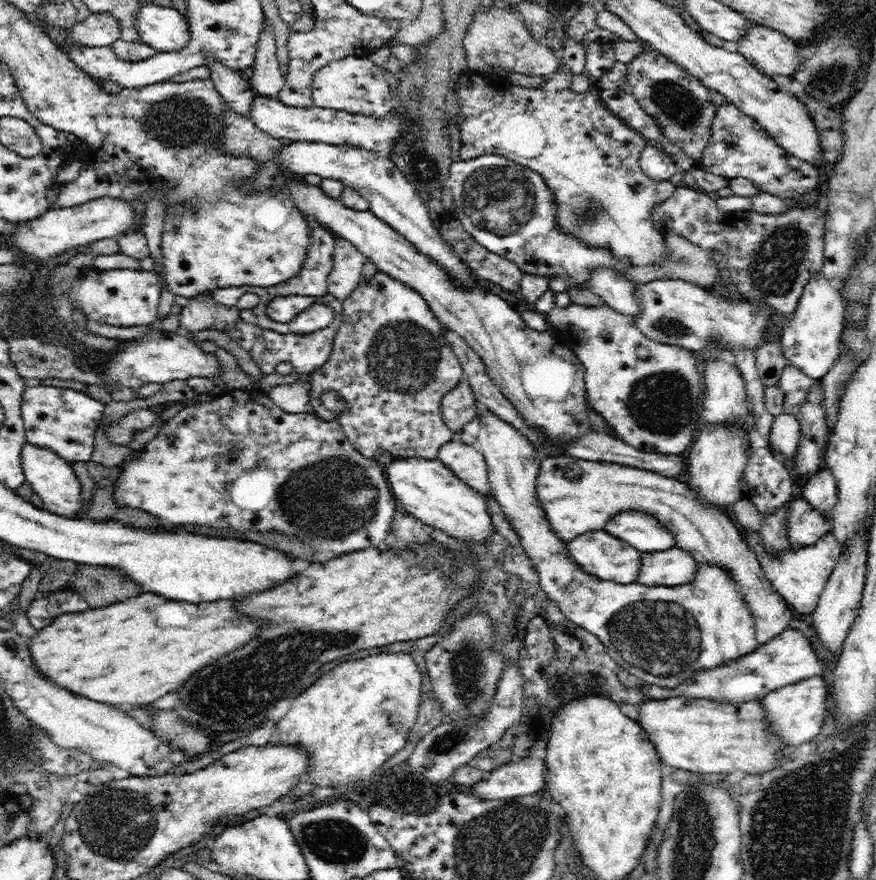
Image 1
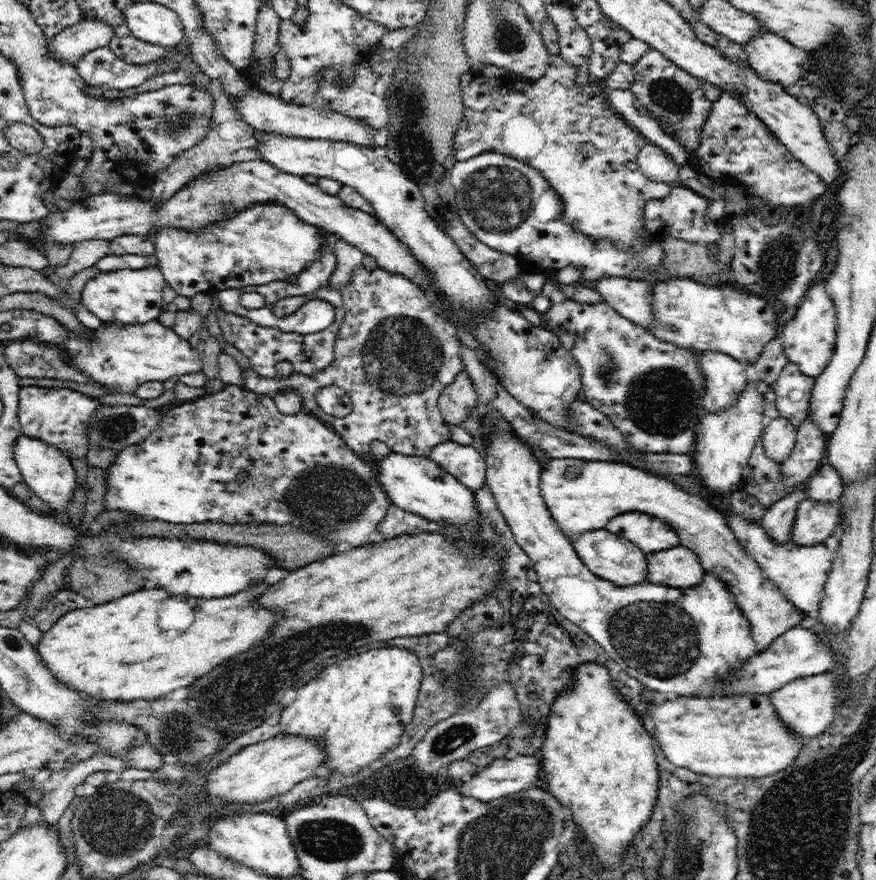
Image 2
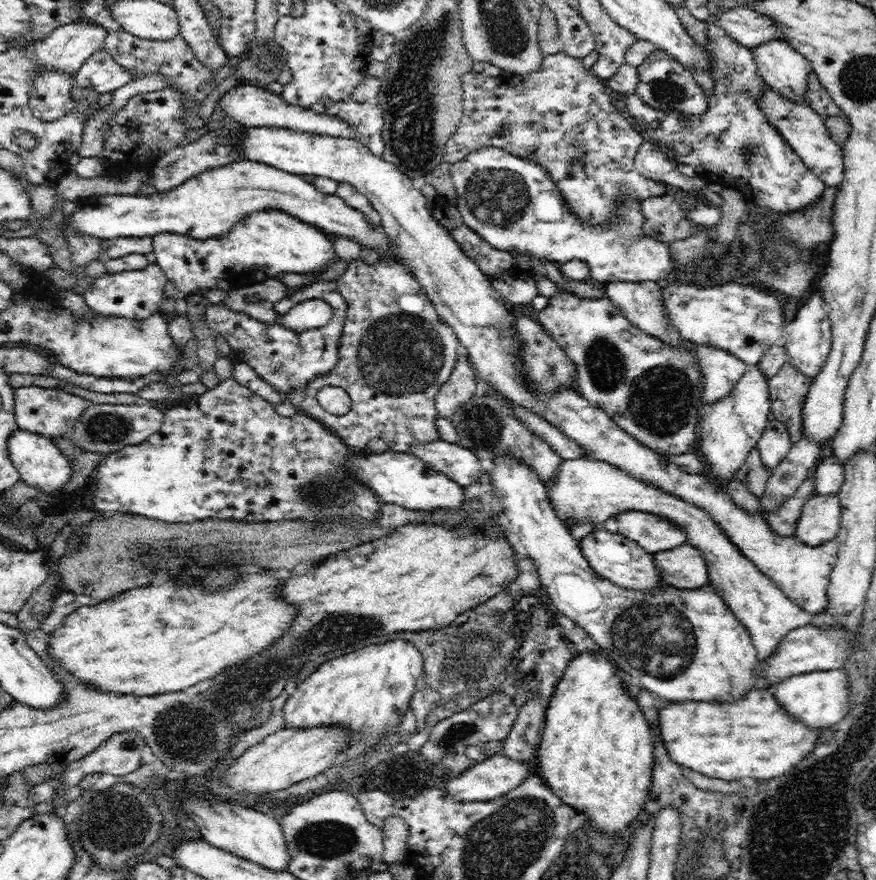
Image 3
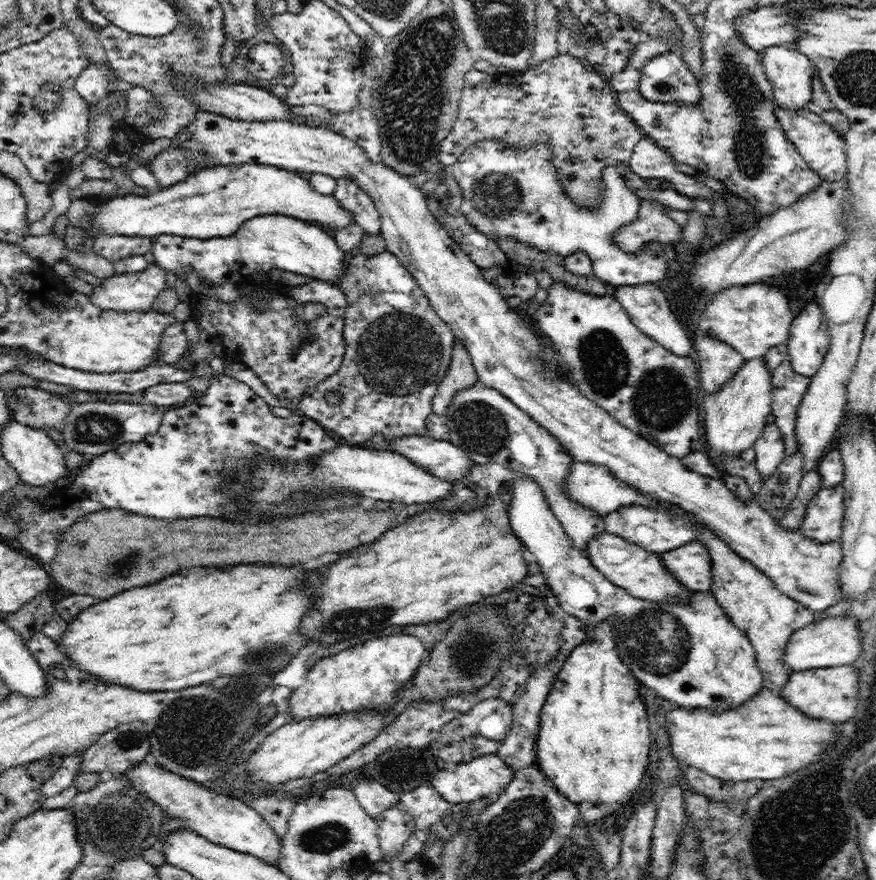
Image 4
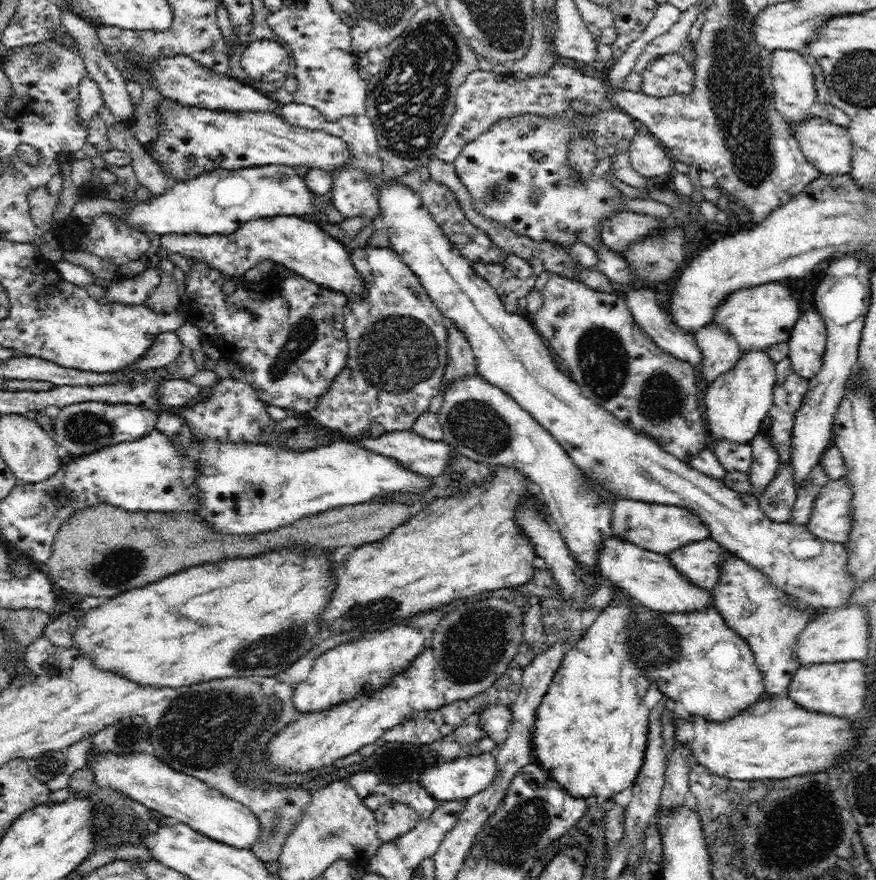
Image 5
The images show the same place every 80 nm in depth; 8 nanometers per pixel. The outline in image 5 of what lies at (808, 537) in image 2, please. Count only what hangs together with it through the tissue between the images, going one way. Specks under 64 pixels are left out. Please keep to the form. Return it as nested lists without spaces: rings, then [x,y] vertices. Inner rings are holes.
[[[844,476],[829,480],[816,497],[812,514],[805,524],[824,541],[846,544],[852,524],[851,484]]]

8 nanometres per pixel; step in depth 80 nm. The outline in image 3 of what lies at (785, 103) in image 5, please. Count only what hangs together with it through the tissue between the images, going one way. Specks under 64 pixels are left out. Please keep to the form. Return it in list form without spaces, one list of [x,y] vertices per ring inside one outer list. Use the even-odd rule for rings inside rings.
[[[784,39],[769,40],[751,51],[765,84],[785,99],[802,102],[809,74],[813,71],[807,58]]]

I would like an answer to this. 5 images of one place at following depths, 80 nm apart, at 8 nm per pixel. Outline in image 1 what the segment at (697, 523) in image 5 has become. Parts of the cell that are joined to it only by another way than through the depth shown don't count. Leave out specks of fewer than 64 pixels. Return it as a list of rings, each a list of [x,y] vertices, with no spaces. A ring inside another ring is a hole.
[[[624,511],[605,524],[605,531],[629,542],[640,553],[676,547],[675,536],[655,516],[645,512]]]

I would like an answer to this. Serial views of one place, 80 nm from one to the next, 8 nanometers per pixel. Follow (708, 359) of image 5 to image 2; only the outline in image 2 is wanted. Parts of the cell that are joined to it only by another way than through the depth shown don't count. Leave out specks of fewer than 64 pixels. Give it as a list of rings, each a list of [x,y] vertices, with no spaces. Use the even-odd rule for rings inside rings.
[[[706,350],[700,351],[697,354],[699,357],[700,370],[704,377],[704,410],[706,413],[722,413],[723,411],[728,411],[739,402],[738,396],[740,396],[740,392],[742,392],[744,386],[746,386],[745,365],[723,352]]]

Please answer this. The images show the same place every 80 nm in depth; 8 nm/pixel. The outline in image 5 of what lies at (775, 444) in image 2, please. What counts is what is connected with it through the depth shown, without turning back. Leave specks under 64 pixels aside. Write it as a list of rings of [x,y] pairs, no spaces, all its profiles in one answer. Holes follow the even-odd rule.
[[[765,429],[749,443],[752,449],[752,466],[750,466],[749,481],[751,492],[756,496],[770,484],[776,476],[778,464],[782,461],[778,451],[770,445],[770,435]]]

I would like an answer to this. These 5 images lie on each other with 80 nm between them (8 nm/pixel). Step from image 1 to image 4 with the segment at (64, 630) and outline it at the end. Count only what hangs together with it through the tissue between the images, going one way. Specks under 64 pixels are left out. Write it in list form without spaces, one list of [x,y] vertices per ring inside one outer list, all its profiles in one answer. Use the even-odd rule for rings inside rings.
[[[240,564],[240,566],[232,566],[232,568],[212,568],[208,572],[202,570],[198,574],[188,574],[188,576],[168,576],[156,584],[140,586],[140,588],[134,588],[128,592],[118,593],[116,596],[100,602],[100,604],[94,603],[94,606],[85,608],[68,625],[67,630],[57,640],[57,645],[76,663],[80,670],[100,678],[102,682],[130,686],[130,688],[140,690],[140,692],[146,692],[146,690],[182,690],[182,688],[198,686],[198,684],[208,682],[208,680],[218,678],[218,676],[238,676],[244,672],[260,672],[260,670],[276,672],[278,668],[284,668],[296,656],[296,652],[304,646],[304,640],[296,632],[298,632],[300,622],[302,622],[302,616],[312,606],[312,598],[302,592],[302,584],[306,578],[308,578],[308,574],[298,572],[296,568],[258,566],[258,564]]]

